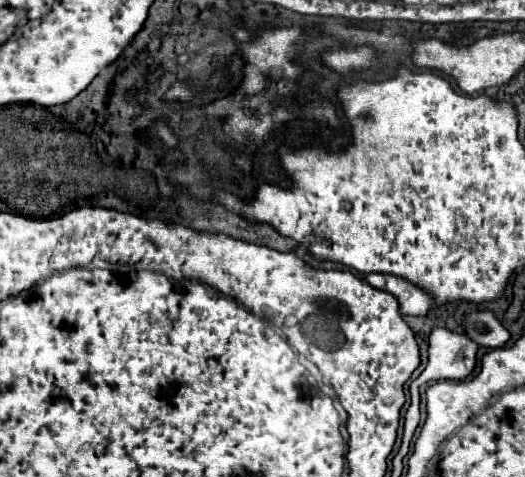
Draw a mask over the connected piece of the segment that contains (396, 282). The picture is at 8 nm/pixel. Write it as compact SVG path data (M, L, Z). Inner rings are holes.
M368 274L366 282L378 290L390 292L398 300L400 312L408 312L412 316L432 314L432 300L426 300L428 294L424 294L424 290L412 286L404 278L390 276L390 274Z

